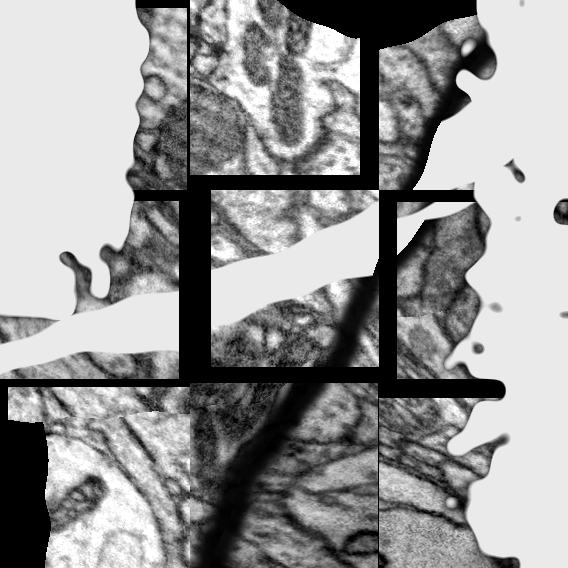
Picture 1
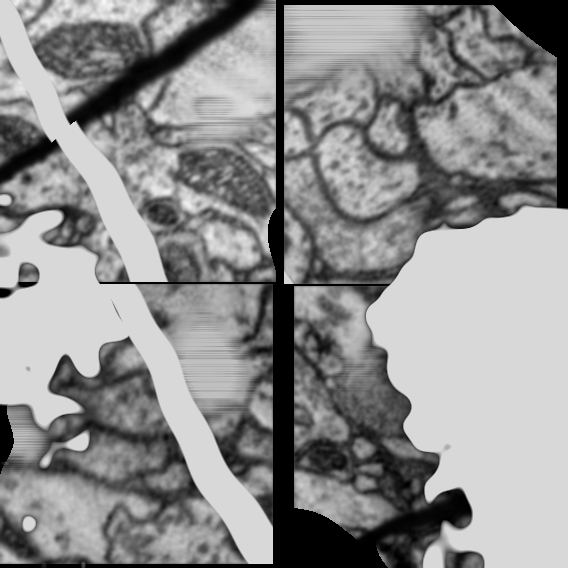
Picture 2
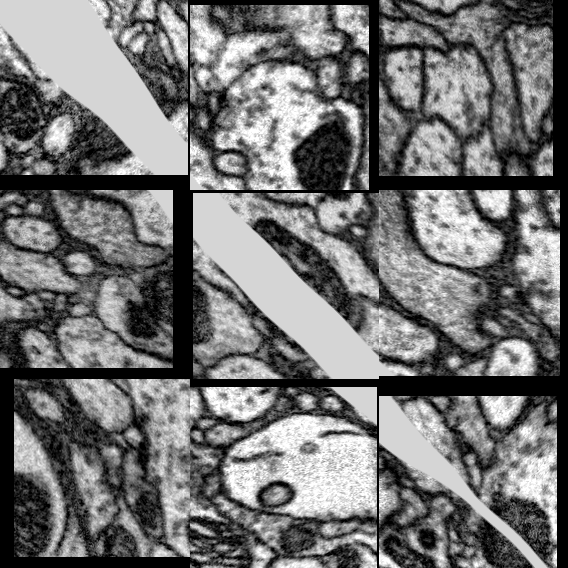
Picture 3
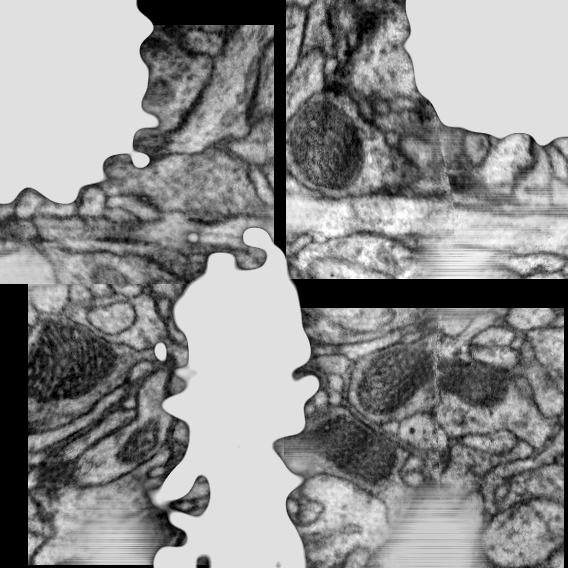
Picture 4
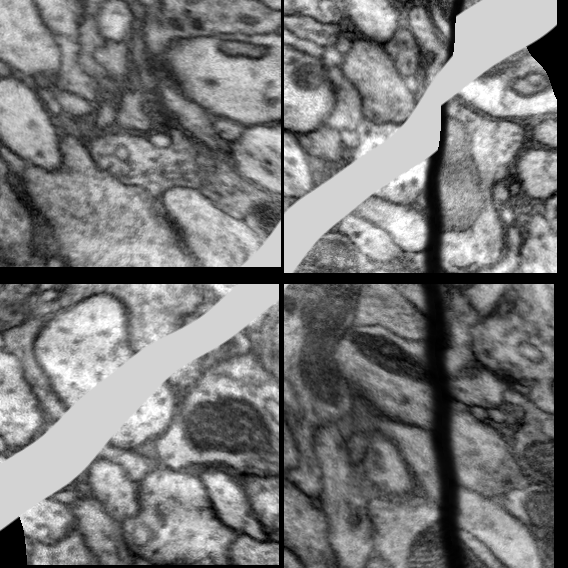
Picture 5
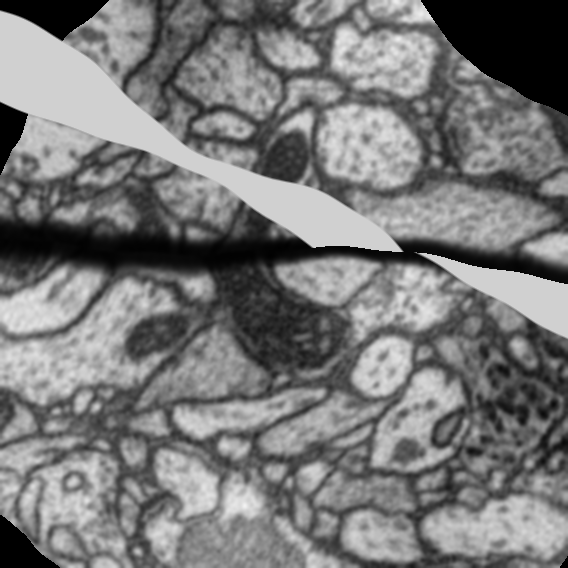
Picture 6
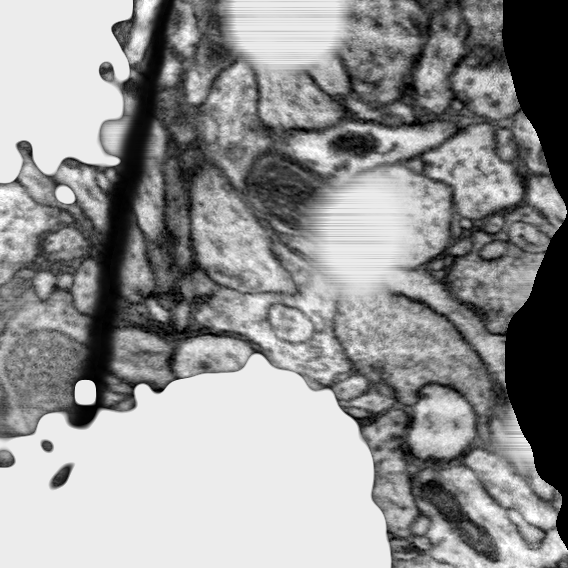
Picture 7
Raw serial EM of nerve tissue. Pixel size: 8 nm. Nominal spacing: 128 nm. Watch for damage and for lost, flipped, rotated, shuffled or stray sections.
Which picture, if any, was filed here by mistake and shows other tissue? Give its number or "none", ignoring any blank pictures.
4

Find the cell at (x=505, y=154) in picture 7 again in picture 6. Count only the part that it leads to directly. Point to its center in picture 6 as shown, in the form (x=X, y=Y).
(x=361, y=18)

